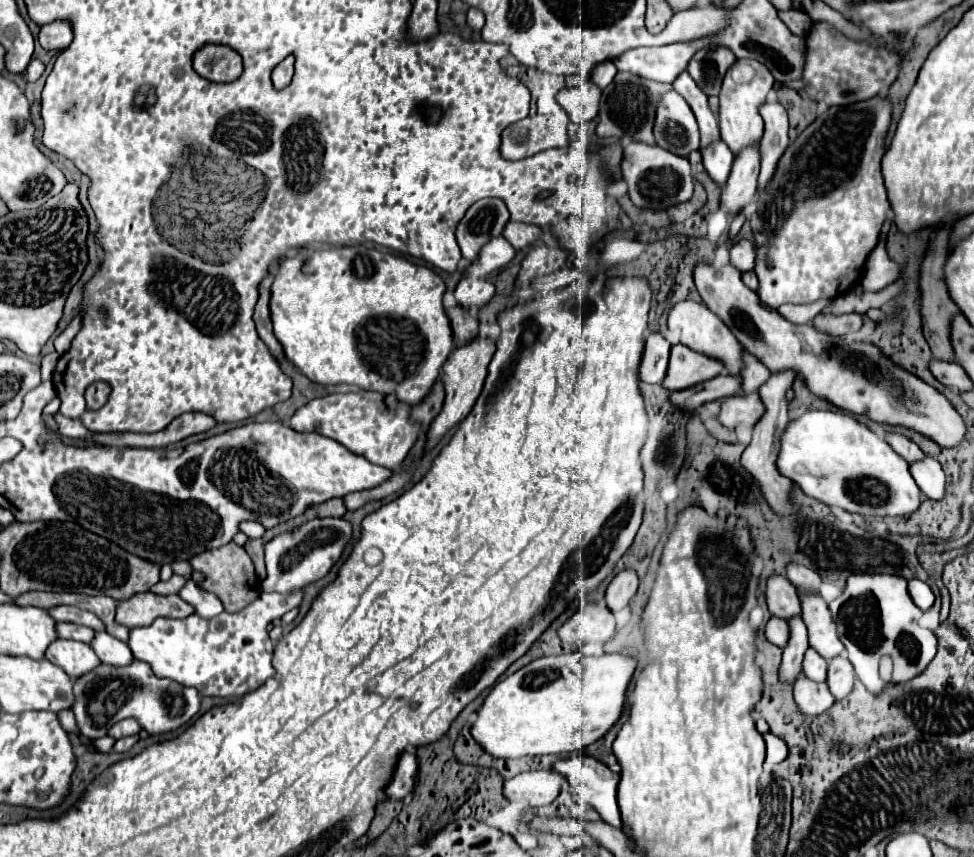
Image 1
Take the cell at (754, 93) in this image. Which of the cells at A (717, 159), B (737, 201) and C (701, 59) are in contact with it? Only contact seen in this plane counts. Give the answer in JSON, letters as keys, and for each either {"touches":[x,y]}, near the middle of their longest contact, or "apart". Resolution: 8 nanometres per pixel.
{"A":{"touches":[728,146]},"B":{"touches":[747,145]},"C":{"touches":[723,76]}}

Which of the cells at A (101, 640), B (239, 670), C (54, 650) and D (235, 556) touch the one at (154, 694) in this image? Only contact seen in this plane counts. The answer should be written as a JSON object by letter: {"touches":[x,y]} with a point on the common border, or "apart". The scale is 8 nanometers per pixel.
{"A":{"touches":[116,665]},"B":{"touches":[167,677]},"C":{"touches":[87,672]},"D":"apart"}

